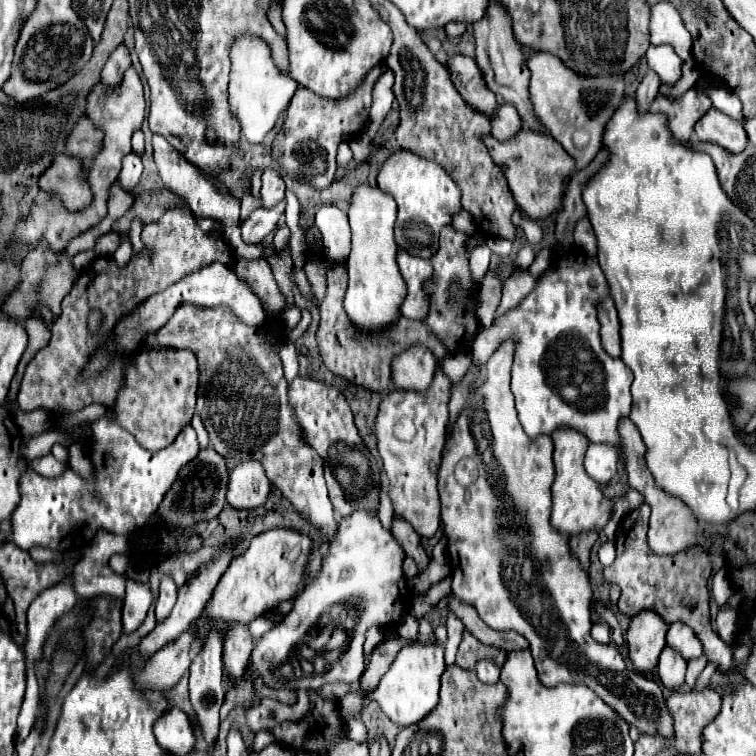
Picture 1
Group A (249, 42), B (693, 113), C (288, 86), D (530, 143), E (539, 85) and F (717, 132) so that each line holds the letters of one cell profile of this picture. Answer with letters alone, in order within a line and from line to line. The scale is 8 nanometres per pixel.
A C
B
D
E
F

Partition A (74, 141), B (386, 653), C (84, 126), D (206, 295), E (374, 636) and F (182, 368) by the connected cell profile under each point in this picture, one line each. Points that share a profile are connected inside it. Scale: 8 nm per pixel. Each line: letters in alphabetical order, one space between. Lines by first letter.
A C
B
D
E
F

